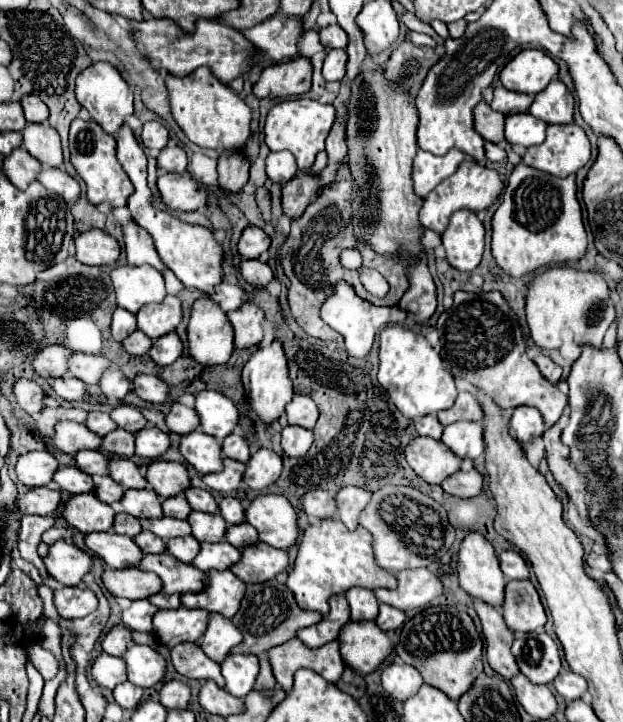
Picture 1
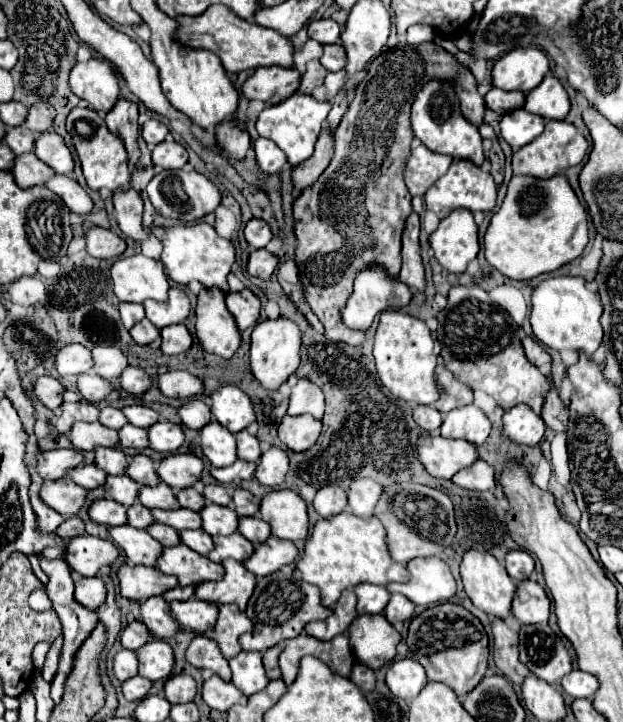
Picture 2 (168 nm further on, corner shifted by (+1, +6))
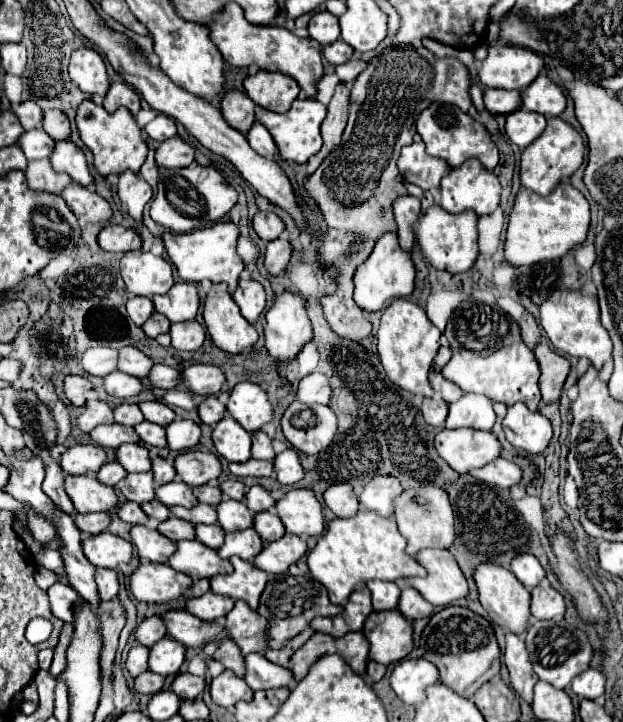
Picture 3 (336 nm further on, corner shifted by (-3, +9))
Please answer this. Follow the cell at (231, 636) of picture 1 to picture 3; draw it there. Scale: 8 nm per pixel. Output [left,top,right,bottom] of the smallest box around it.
[225,600,269,656]

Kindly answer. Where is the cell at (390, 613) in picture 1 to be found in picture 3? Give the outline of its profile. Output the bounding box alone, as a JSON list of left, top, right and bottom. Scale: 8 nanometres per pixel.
[399,586,435,620]

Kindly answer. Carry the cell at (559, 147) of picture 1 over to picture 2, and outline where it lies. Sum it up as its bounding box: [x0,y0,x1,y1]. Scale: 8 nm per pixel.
[513,121,589,179]

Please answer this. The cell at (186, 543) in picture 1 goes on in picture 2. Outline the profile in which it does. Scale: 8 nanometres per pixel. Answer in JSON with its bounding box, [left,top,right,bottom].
[179,529,213,555]

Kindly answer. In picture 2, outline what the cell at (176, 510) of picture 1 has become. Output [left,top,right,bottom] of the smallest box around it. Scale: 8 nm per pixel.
[177,487,205,511]

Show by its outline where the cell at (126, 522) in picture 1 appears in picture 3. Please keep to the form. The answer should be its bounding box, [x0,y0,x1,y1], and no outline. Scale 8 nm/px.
[141,500,171,520]

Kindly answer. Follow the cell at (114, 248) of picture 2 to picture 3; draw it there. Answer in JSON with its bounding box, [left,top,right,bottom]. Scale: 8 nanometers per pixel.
[99,224,139,252]

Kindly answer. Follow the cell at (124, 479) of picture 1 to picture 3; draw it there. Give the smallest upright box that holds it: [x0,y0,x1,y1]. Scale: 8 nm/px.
[153,458,177,486]

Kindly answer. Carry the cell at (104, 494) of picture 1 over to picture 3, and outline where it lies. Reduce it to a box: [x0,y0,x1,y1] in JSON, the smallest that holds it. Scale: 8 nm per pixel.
[119,472,155,504]

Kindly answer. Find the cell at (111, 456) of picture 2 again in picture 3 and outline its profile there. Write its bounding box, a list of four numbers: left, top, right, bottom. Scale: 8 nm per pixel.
[117,444,151,472]

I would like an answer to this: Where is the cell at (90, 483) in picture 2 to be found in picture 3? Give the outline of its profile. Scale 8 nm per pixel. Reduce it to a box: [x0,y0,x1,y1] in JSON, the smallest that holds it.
[97,462,127,486]

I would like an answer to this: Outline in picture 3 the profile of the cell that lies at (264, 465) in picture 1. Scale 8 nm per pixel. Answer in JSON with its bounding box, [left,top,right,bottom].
[275,448,303,486]

